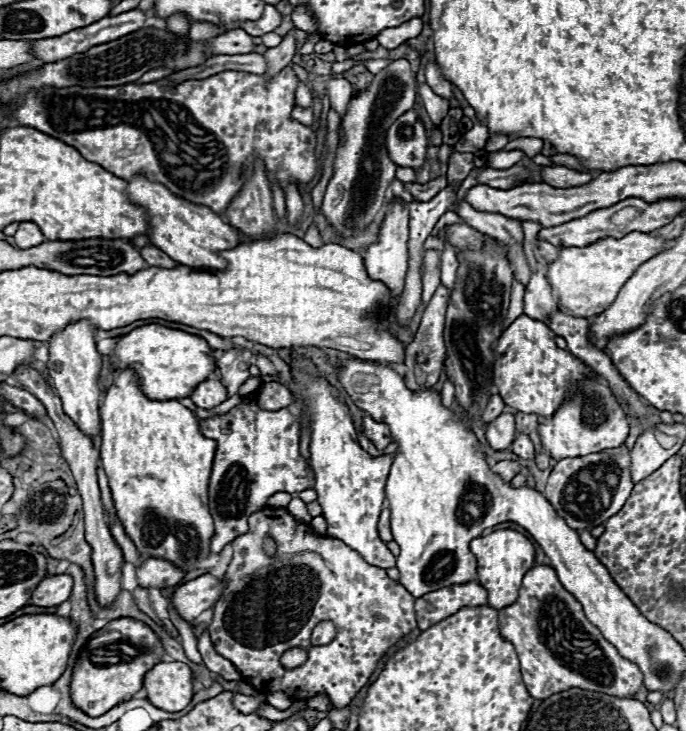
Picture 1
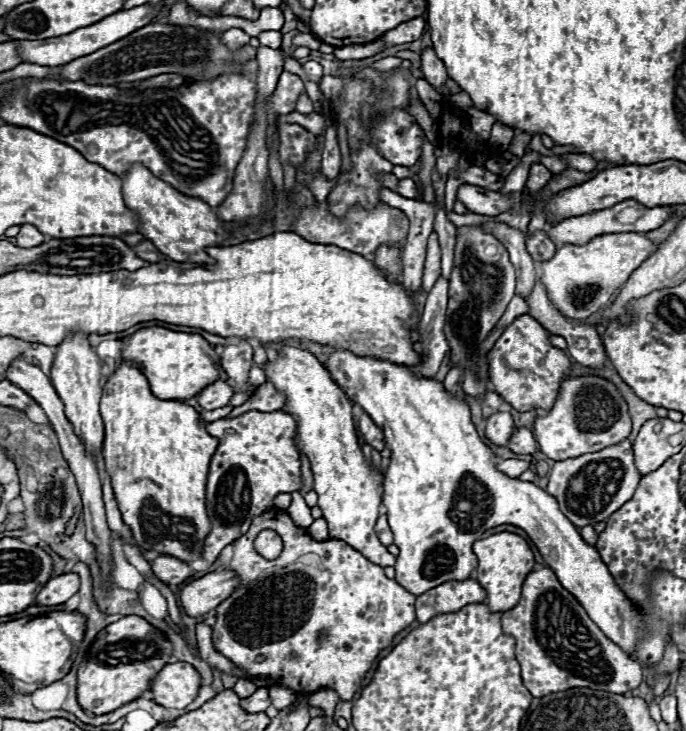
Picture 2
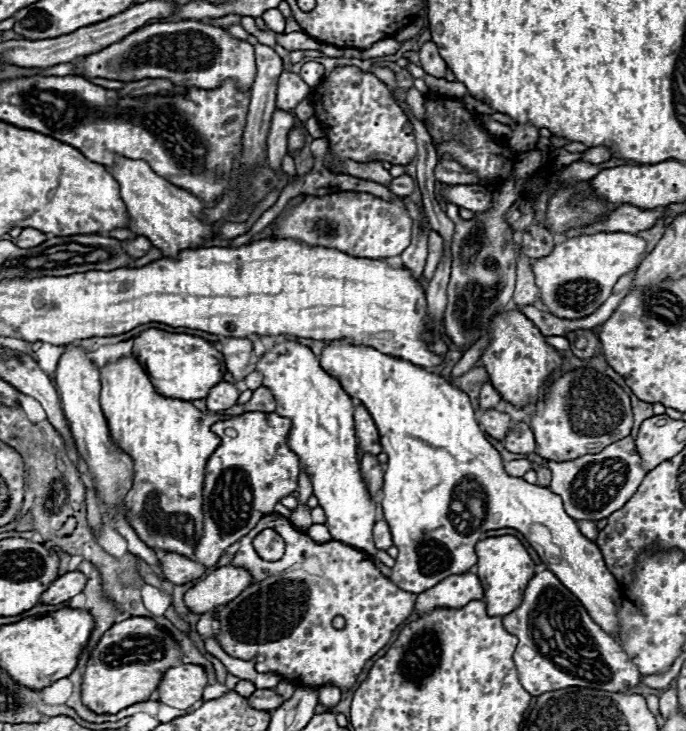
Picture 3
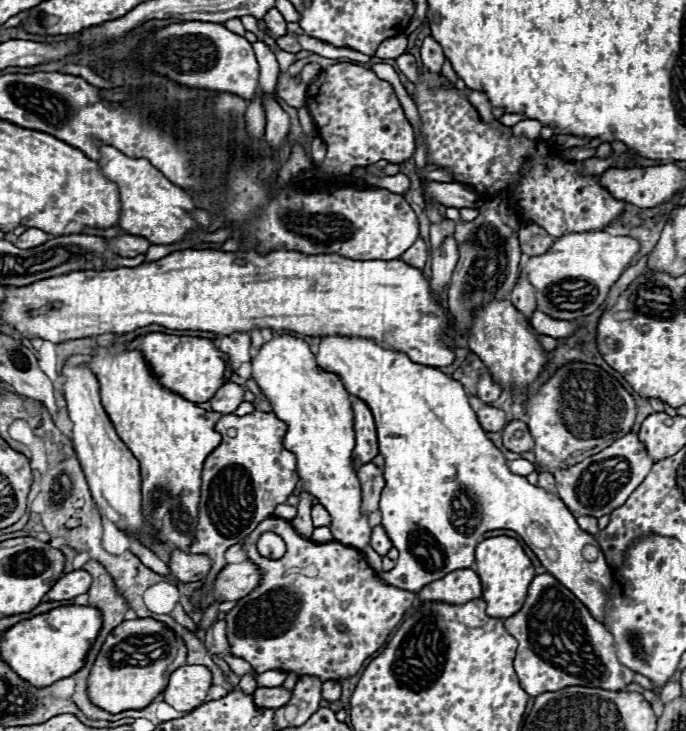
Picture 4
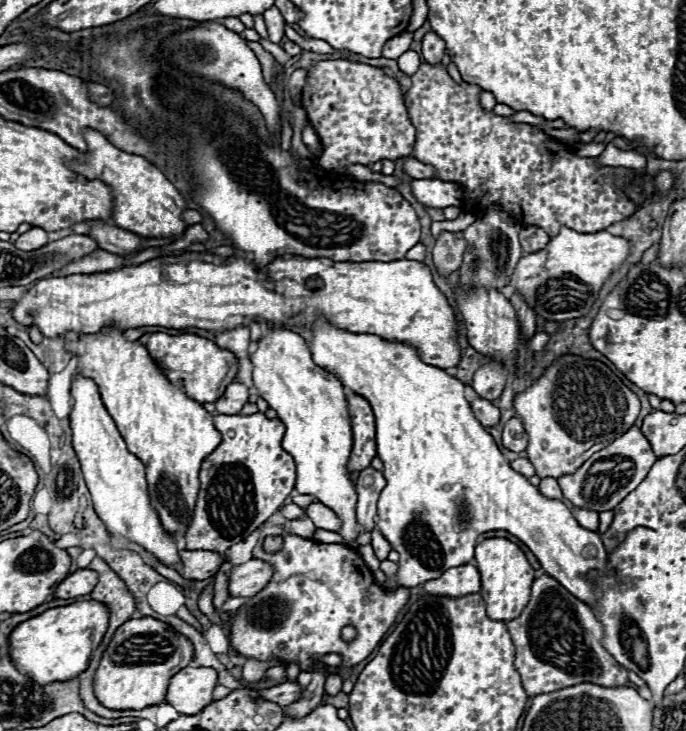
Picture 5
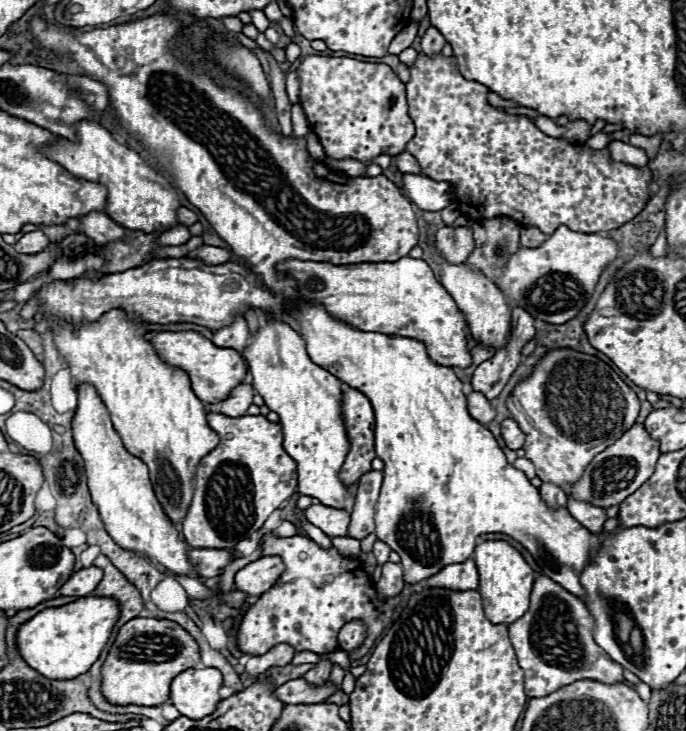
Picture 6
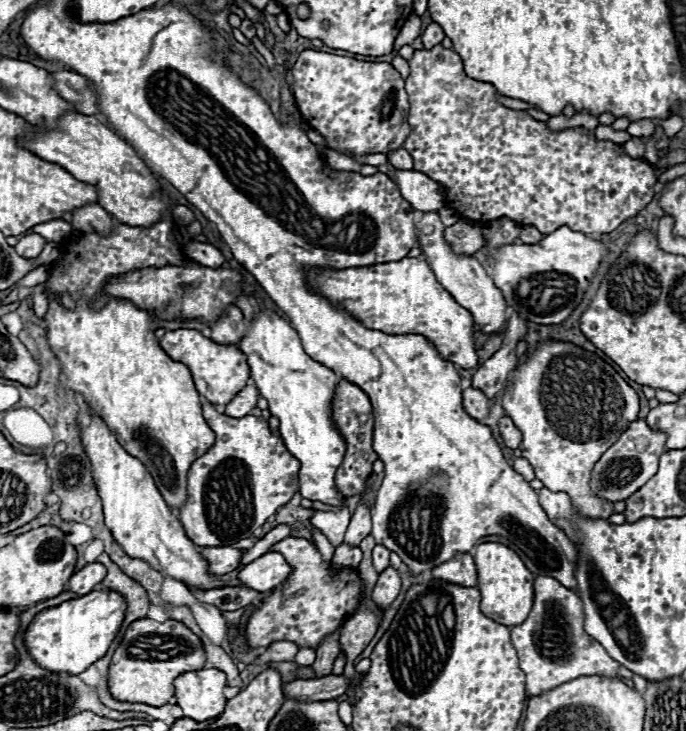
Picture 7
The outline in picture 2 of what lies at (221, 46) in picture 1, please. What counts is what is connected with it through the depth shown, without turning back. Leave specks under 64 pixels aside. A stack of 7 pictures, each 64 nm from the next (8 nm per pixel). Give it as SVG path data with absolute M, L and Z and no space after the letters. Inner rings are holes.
M230 28L230 30L226 30L222 34L222 40L226 42L226 46L238 48L238 46L246 46L250 42L250 36L244 30L240 30L240 28Z

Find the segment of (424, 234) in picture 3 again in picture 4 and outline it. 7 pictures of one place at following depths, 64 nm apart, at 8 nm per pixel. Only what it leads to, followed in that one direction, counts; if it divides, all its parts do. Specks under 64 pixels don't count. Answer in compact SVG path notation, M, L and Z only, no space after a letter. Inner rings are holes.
M418 238L416 244L412 244L412 246L400 256L400 260L404 260L404 262L410 264L410 266L424 268L424 264L426 264L426 260L428 260L428 246L424 244L422 238Z

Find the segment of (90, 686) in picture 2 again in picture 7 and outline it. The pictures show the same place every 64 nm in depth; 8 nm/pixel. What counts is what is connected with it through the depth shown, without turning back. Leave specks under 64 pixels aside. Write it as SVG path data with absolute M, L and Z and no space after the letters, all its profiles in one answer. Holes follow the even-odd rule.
M150 618L136 620L128 626L120 646L110 662L110 692L122 702L142 702L164 706L174 698L174 678L184 672L200 670L206 664L204 644L182 622L156 622Z

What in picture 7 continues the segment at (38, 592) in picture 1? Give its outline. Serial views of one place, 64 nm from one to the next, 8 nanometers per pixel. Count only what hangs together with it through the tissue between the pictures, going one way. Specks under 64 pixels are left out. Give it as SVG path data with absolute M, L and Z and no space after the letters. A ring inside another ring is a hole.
M100 562L86 564L68 582L68 590L76 592L80 598L42 610L32 620L24 634L24 642L36 664L44 666L50 672L80 674L108 652L112 640L120 632L124 610L128 606L124 606L124 598L120 598L120 594L116 594L114 590L94 590L96 584L104 580L104 574L106 570L104 566L100 566Z

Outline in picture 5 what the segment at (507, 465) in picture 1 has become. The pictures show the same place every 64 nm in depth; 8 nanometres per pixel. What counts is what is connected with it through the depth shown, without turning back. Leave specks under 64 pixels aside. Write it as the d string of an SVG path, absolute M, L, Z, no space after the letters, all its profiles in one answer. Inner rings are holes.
M518 458L518 460L514 460L510 466L512 466L516 472L524 474L526 478L532 478L532 476L534 476L534 466L530 464L528 458Z

